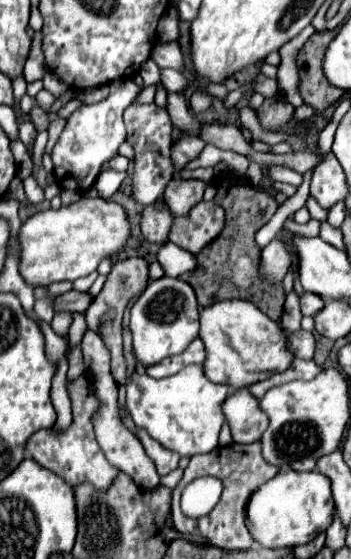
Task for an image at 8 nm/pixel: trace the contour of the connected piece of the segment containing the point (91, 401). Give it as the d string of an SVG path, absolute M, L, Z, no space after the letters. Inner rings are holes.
M80 376L72 384L68 384L68 392L72 398L72 412L74 412L74 422L68 430L62 430L54 434L50 428L36 432L26 446L26 456L36 460L40 466L48 468L56 476L64 478L72 488L80 482L92 482L96 488L108 488L112 478L116 478L118 470L104 458L94 434L92 434L92 414L98 410L98 400L94 394L94 388L90 386L88 376Z

